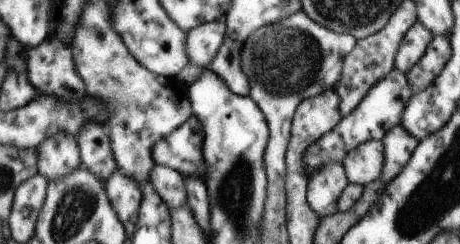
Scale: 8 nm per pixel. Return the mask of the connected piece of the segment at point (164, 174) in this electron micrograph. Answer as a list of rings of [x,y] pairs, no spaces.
[[[156,165],[150,173],[152,188],[169,208],[186,205],[185,177],[166,165]]]

